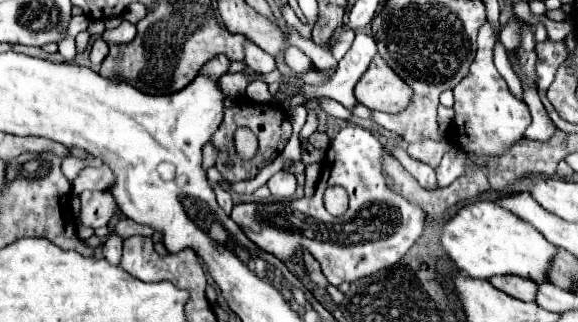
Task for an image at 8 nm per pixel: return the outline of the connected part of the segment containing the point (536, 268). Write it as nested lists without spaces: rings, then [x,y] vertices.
[[[489,200],[465,204],[455,216],[451,216],[441,226],[439,244],[461,272],[469,278],[485,280],[493,274],[517,274],[541,284],[545,282],[549,262],[555,254],[555,246],[547,242],[541,232]]]

